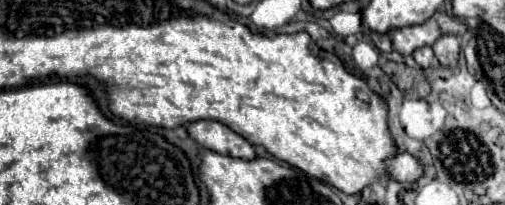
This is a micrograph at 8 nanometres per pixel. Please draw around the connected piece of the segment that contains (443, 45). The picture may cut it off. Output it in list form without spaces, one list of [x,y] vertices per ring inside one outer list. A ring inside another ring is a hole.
[[[441,35],[433,43],[433,51],[435,51],[435,57],[441,61],[441,65],[447,65],[447,67],[457,65],[459,51],[461,51],[459,37],[457,35]]]

